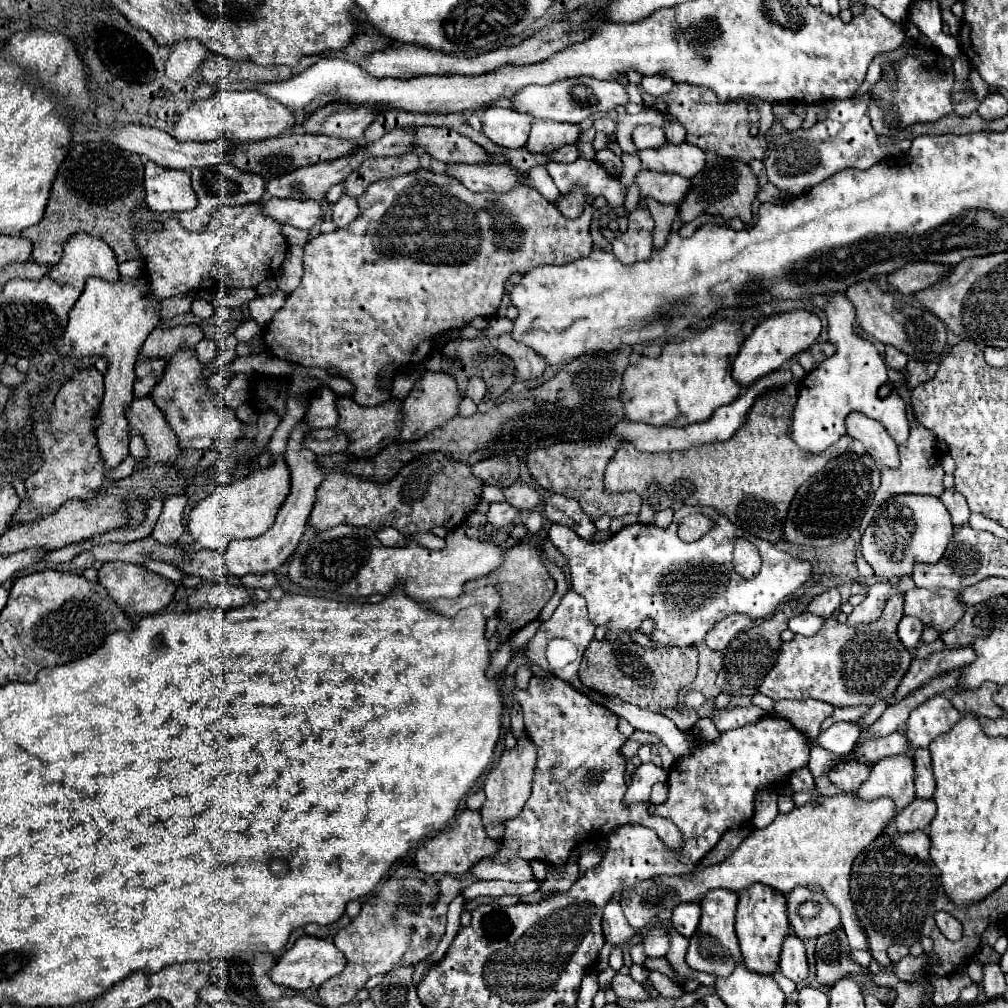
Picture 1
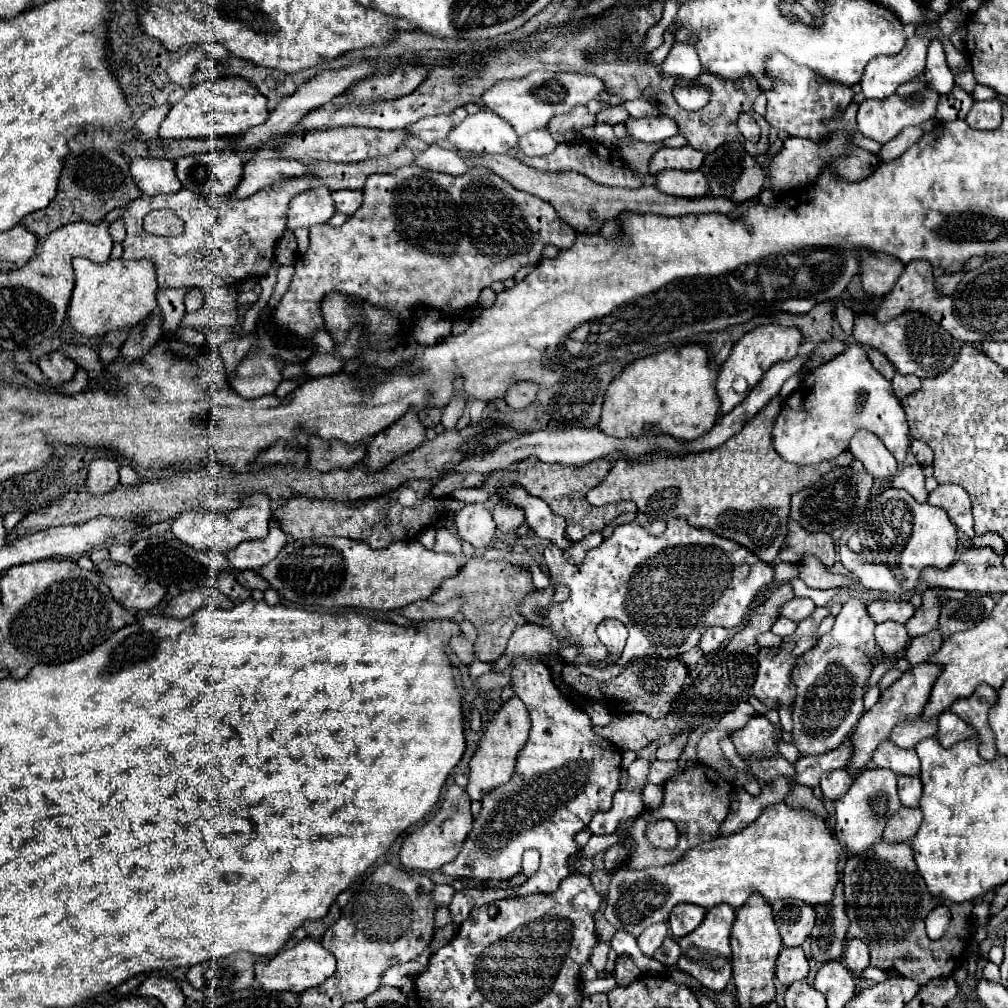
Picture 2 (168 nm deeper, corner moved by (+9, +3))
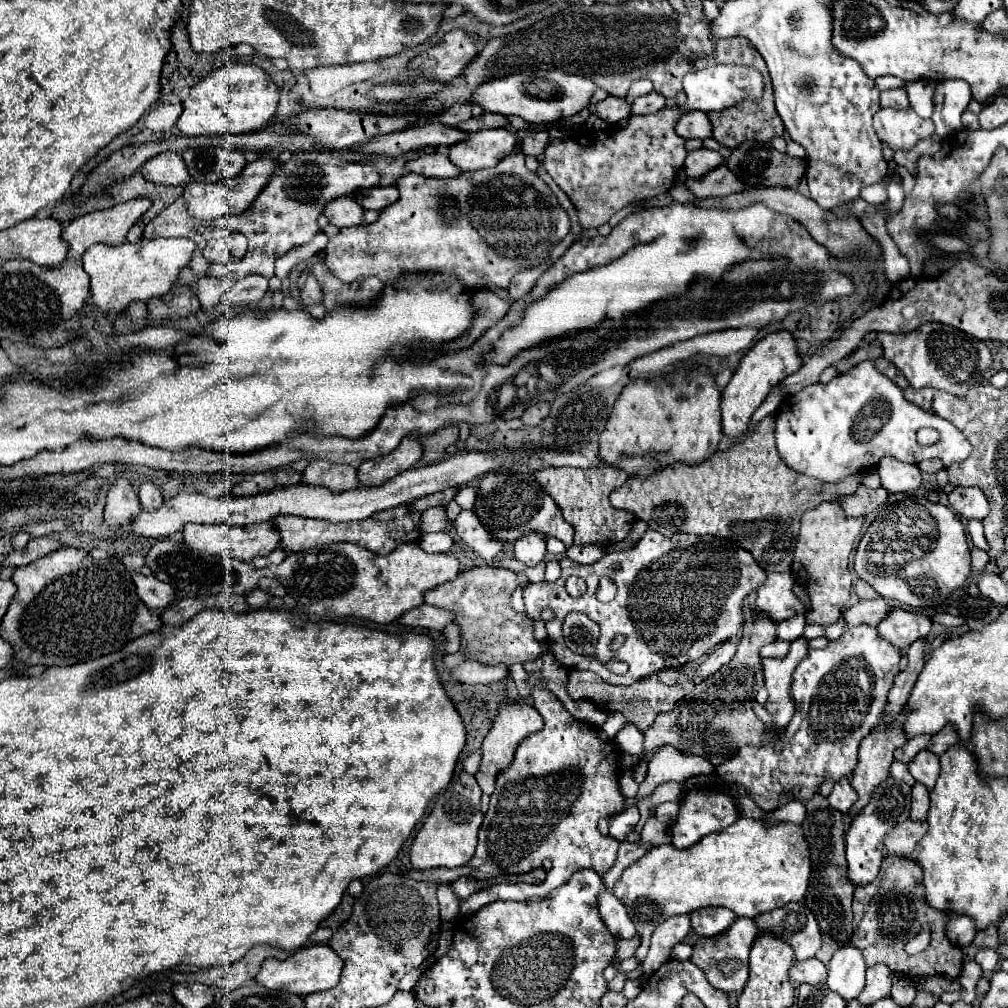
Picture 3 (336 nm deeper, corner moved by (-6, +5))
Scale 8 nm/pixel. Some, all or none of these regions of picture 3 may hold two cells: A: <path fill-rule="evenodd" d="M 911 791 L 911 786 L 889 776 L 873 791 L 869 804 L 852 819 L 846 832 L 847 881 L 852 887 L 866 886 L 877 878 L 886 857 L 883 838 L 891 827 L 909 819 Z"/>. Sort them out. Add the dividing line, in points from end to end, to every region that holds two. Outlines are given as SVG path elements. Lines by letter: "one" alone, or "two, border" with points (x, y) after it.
A: one

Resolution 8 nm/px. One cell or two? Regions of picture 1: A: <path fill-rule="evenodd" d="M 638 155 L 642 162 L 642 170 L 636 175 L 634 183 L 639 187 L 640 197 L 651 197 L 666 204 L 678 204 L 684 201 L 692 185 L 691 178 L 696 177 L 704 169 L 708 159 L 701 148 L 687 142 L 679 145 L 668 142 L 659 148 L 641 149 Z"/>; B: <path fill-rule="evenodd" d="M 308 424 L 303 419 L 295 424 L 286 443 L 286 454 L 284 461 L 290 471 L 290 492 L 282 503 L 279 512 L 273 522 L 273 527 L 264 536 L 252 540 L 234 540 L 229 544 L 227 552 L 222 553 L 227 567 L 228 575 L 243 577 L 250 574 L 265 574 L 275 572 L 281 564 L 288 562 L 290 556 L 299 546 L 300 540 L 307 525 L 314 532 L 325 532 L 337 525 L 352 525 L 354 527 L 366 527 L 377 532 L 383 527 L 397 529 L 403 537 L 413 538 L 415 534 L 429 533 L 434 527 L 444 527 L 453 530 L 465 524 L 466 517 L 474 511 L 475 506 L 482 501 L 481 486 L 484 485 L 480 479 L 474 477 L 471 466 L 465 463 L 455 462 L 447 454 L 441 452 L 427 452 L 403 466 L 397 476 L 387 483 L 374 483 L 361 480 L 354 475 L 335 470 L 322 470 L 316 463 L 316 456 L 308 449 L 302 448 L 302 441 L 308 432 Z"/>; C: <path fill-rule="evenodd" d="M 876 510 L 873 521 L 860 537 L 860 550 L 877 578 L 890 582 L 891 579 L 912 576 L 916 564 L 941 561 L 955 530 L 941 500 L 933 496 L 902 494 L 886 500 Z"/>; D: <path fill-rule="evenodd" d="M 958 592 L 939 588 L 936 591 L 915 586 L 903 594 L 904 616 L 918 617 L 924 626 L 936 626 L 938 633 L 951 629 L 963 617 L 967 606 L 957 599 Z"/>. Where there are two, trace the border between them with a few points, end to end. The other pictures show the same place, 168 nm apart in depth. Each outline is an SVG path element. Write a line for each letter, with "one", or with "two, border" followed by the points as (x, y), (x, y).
A: two, border (642, 168), (646, 167), (659, 172), (677, 173), (690, 178)
B: two, border (325, 471), (315, 491), (313, 505), (308, 514), (308, 524)
C: one
D: one

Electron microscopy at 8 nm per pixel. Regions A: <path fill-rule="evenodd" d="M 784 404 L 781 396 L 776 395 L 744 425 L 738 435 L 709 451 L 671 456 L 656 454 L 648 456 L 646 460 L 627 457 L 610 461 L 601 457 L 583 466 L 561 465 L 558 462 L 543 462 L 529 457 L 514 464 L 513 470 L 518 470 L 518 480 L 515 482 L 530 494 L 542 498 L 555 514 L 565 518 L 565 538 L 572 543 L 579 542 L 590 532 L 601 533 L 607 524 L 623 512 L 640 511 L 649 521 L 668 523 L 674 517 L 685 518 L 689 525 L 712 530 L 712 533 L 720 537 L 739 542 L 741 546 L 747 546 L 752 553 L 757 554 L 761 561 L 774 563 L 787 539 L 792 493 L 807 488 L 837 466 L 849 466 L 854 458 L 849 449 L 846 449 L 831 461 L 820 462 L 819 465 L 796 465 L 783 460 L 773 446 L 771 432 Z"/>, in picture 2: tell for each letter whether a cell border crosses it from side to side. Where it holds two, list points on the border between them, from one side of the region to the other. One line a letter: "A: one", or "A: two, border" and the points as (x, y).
A: two, border (612, 461), (603, 479), (585, 494), (586, 499), (598, 506), (632, 500), (637, 510)

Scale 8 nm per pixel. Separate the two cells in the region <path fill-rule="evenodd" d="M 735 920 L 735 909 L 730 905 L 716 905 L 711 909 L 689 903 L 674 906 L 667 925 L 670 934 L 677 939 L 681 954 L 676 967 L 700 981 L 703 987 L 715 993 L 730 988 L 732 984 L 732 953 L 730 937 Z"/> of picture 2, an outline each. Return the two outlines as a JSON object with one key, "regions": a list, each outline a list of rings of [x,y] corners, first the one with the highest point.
{"regions":[[[[689,903],[674,906],[669,914],[667,925],[670,934],[678,939],[686,934],[691,934],[702,921],[704,921],[705,908]]],[[[716,905],[711,909],[705,909],[704,921],[691,934],[677,939],[681,954],[676,967],[715,993],[730,988],[732,984],[732,953],[729,935],[731,935],[734,920],[735,909],[730,905]]]]}

